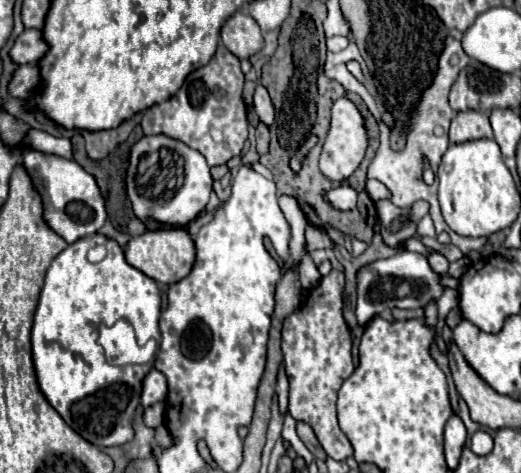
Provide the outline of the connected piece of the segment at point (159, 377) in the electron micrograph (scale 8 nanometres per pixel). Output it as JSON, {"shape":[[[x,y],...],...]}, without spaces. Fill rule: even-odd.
{"shape":[[[152,368],[148,376],[144,378],[144,388],[142,388],[142,406],[150,408],[156,402],[162,402],[168,394],[168,382],[162,372]]]}

